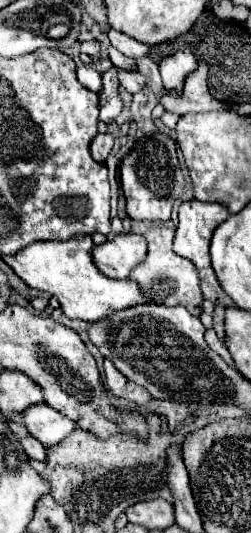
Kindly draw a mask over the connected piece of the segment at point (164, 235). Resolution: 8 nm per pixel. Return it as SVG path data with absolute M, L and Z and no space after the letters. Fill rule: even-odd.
M165 226L147 230L143 234L143 238L147 240L147 258L139 266L133 268L129 278L141 286L141 292L147 294L149 302L157 302L157 304L165 304L165 306L181 304L181 306L187 306L187 310L193 316L199 316L203 312L203 294L199 288L197 270L191 260L181 258L171 250L173 236L175 236L175 230L165 228Z

